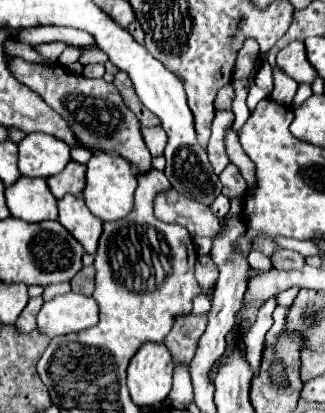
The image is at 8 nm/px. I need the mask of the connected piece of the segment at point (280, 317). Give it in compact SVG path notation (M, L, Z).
M277 306L273 312L273 326L266 334L265 340L270 344L277 343L277 336L284 330L288 307Z

